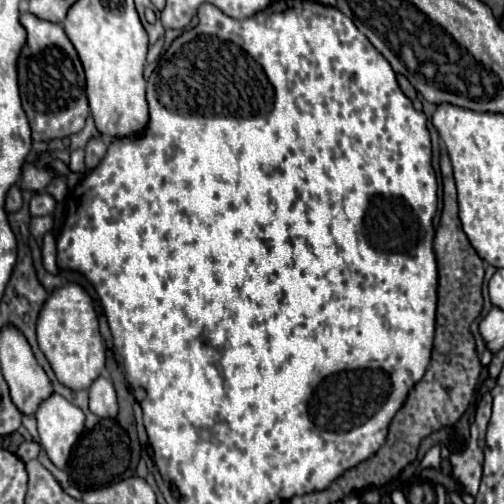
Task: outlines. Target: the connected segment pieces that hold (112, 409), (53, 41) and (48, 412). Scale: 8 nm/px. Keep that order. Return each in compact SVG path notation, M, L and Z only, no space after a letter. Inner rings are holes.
M100 375L90 385L90 411L98 417L116 417L118 403L116 403L116 391L112 381L106 375Z
M22 13L20 21L28 33L28 41L18 59L18 85L24 111L30 119L32 139L48 141L70 137L82 131L90 113L84 71L76 49L66 37L62 25L40 21L30 13Z
M56 393L36 413L40 443L50 461L62 471L68 467L72 449L84 431L84 421L84 413Z

